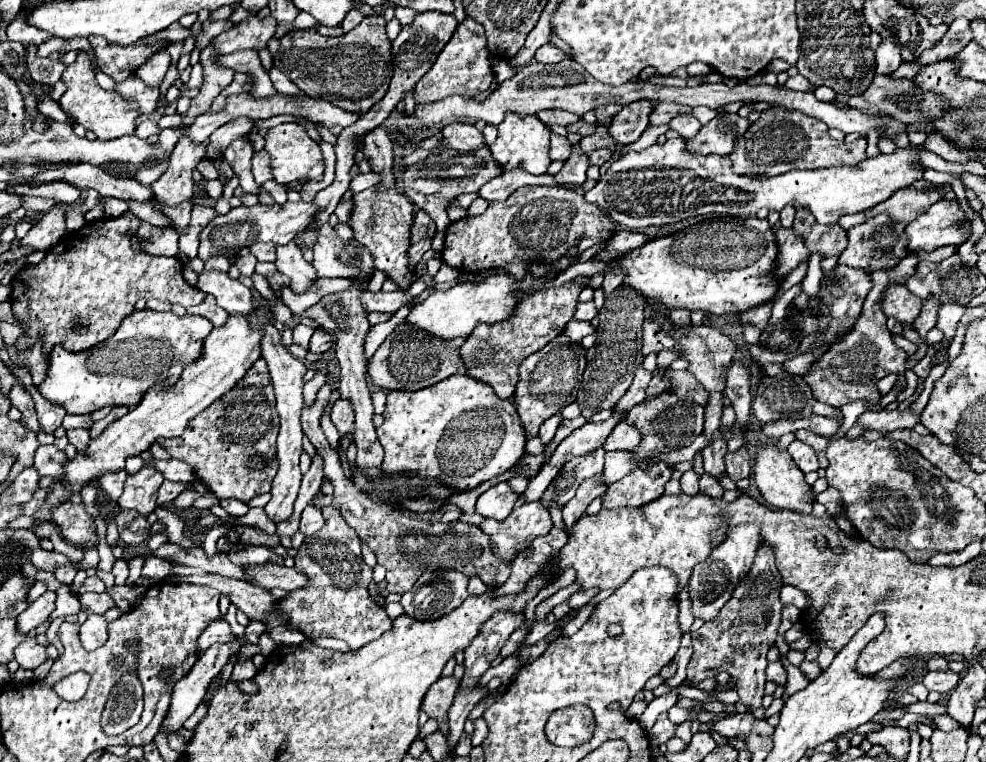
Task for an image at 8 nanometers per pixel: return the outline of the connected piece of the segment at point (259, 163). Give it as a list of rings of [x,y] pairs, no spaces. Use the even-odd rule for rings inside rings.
[[[258,151],[254,153],[252,157],[252,175],[256,179],[258,185],[262,185],[264,181],[270,181],[272,179],[272,173],[270,173],[270,157],[266,151]]]

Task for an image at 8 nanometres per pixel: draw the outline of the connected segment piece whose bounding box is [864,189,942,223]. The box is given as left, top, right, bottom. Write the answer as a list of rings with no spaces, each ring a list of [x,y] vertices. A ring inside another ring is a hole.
[[[898,189],[894,193],[894,197],[874,205],[872,209],[866,209],[864,215],[866,219],[872,219],[874,215],[886,213],[892,221],[900,221],[900,223],[910,223],[914,221],[914,217],[918,217],[920,213],[924,213],[924,209],[928,209],[934,201],[940,201],[942,193],[940,191],[914,191],[914,189]]]

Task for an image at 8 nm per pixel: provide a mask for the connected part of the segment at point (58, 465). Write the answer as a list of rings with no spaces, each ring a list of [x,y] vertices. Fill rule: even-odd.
[[[54,445],[38,447],[34,453],[34,467],[38,469],[38,473],[42,473],[42,477],[46,477],[46,475],[56,477],[56,475],[64,473],[66,463],[68,463],[66,453]]]

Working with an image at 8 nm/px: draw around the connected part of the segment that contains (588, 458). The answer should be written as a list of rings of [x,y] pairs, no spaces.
[[[602,447],[594,449],[592,453],[572,457],[570,461],[564,463],[560,473],[554,477],[554,481],[546,489],[542,503],[548,505],[554,499],[558,505],[566,505],[566,501],[574,497],[578,485],[584,479],[590,479],[596,473],[602,473],[602,469],[604,469],[604,449]]]

